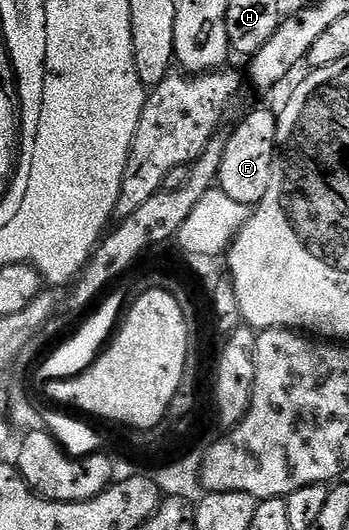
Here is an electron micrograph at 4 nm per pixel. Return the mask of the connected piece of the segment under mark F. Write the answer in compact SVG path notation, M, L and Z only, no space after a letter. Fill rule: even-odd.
M257 108L238 122L233 133L228 133L223 162L219 162L216 187L234 202L256 206L260 204L263 194L267 194L267 186L271 186L273 157L277 155L277 118L276 111Z

